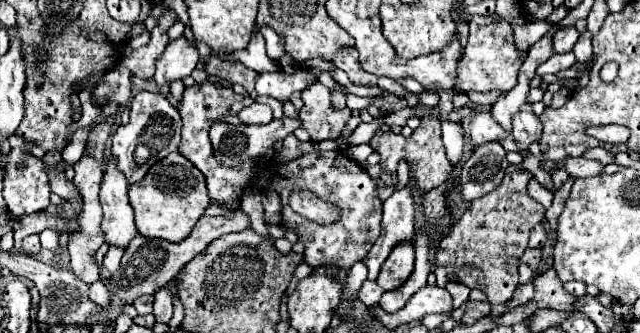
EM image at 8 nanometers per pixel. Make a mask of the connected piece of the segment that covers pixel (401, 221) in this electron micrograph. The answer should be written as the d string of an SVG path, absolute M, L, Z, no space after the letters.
M405 186L401 190L395 190L385 202L383 202L383 220L381 220L381 236L373 244L373 248L363 258L363 264L367 266L369 280L375 280L381 264L389 256L391 248L397 242L413 240L413 214L415 204L411 196L411 186Z

